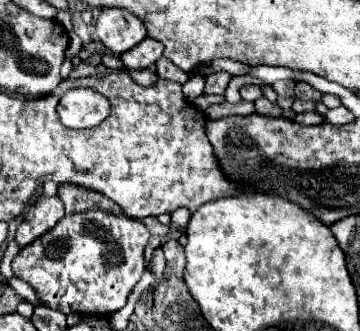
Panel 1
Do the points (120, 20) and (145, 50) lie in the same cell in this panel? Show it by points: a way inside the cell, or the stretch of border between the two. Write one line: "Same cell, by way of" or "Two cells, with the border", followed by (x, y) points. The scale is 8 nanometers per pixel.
Two cells, with the border (120, 57), (122, 53), (125, 53), (126, 51), (132, 49), (132, 47), (138, 45), (138, 43), (140, 43), (140, 41), (143, 41), (147, 36)

